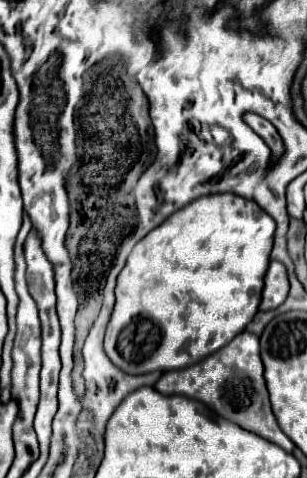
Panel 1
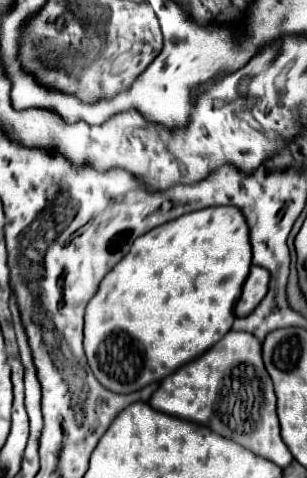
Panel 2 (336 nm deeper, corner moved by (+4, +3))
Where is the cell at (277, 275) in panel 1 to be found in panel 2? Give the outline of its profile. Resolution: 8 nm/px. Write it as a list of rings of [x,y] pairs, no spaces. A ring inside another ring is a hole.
[[[252,265],[240,301],[236,303],[236,315],[246,317],[250,311],[254,311],[254,307],[258,307],[258,303],[266,297],[268,285],[270,285],[270,273],[258,265]]]

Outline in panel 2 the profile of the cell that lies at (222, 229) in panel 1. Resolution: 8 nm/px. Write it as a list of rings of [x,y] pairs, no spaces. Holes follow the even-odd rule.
[[[206,207],[206,209],[198,209],[194,213],[182,215],[170,223],[164,223],[162,227],[156,227],[148,233],[144,233],[142,237],[138,237],[128,255],[102,279],[96,295],[92,297],[92,301],[86,307],[86,323],[84,323],[84,349],[86,349],[86,357],[90,363],[92,373],[96,375],[96,379],[110,391],[116,393],[132,393],[138,391],[150,383],[158,383],[164,377],[168,377],[170,373],[174,373],[178,367],[194,361],[196,357],[204,355],[214,343],[218,343],[232,327],[234,321],[234,307],[236,301],[240,299],[242,293],[242,285],[248,277],[252,265],[252,245],[250,245],[250,229],[246,223],[246,217],[242,215],[242,211],[238,211],[238,207]]]

